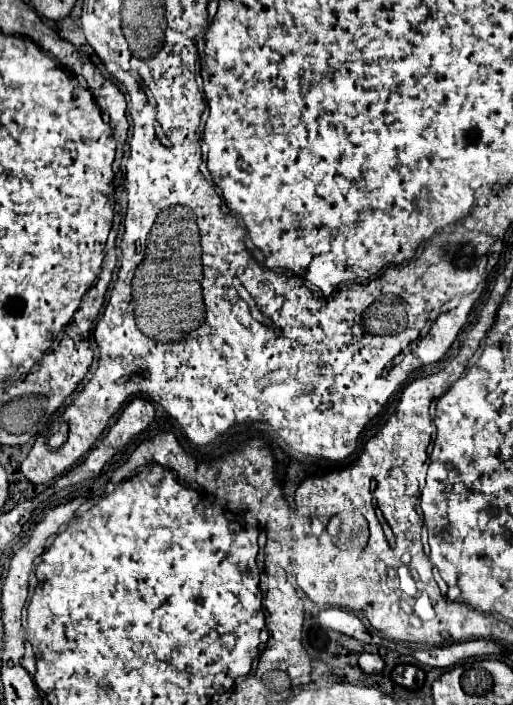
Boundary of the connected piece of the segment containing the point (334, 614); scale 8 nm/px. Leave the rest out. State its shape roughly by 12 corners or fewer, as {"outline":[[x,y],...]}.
{"outline":[[325,608],[319,624],[371,642],[363,622],[345,608]]}

